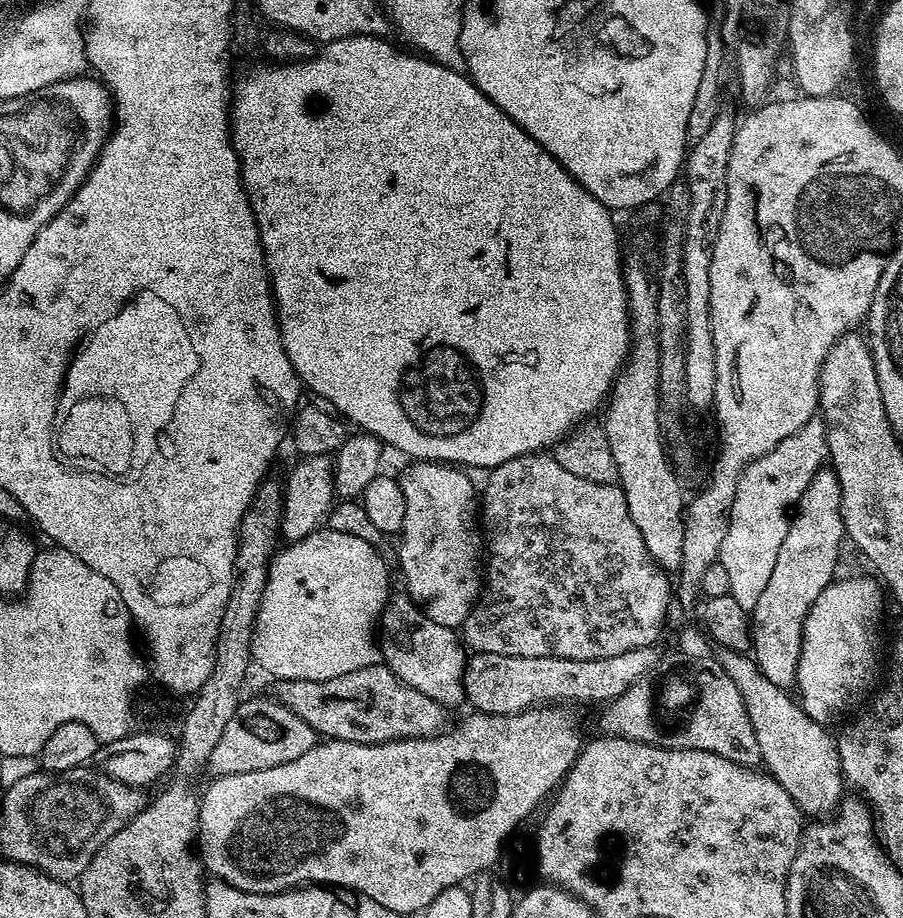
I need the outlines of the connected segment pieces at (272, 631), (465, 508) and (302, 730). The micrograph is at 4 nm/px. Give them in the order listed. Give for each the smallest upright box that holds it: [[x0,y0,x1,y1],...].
[[252,530,390,682],[397,461,484,630],[207,696,318,777]]

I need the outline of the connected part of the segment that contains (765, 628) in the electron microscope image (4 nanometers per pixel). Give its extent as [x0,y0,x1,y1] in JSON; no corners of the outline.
[750,468,845,689]

